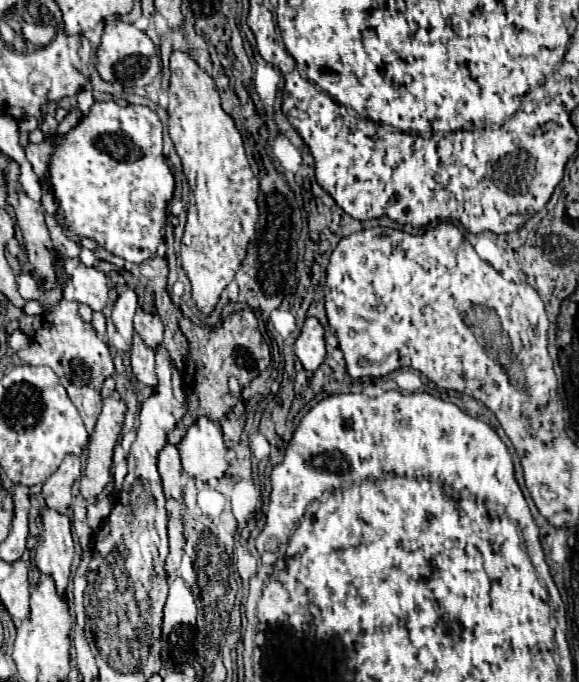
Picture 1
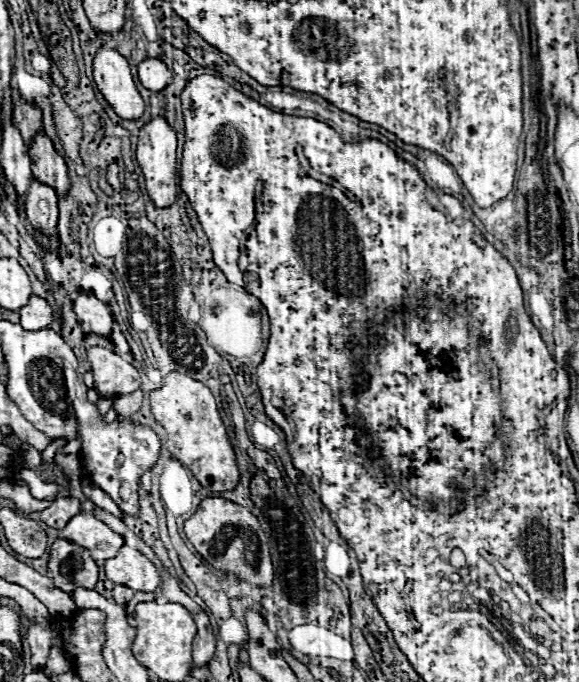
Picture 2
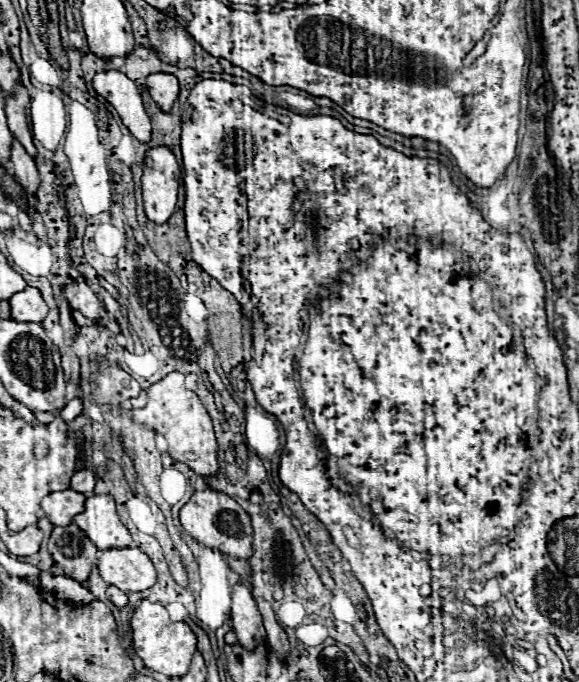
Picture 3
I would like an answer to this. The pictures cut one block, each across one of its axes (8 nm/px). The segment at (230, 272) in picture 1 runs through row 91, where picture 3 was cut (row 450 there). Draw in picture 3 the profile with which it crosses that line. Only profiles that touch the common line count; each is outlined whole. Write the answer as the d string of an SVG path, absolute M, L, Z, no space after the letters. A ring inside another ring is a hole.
M170 372L160 382L148 388L148 404L144 408L132 408L132 418L160 432L168 442L168 452L176 462L188 464L200 476L216 476L218 472L218 444L212 430L212 420L198 400L196 392L186 390L184 374Z

